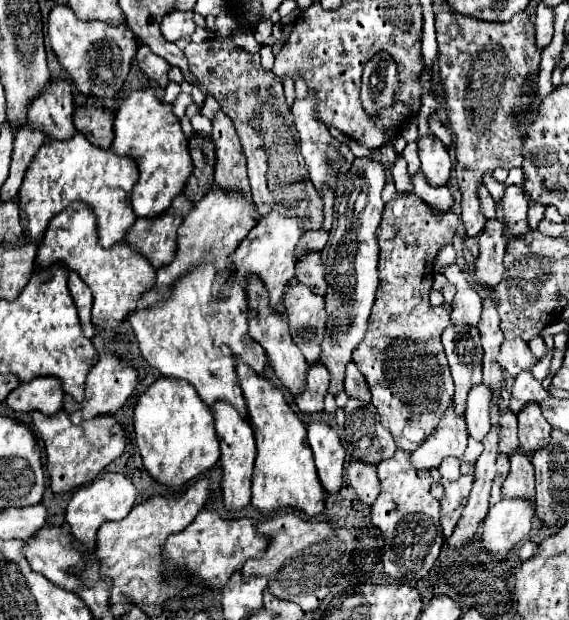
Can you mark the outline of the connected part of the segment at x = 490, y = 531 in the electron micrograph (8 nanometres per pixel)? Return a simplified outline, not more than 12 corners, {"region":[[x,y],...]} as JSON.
{"region":[[502,499],[482,521],[496,559],[528,537],[534,499]]}

